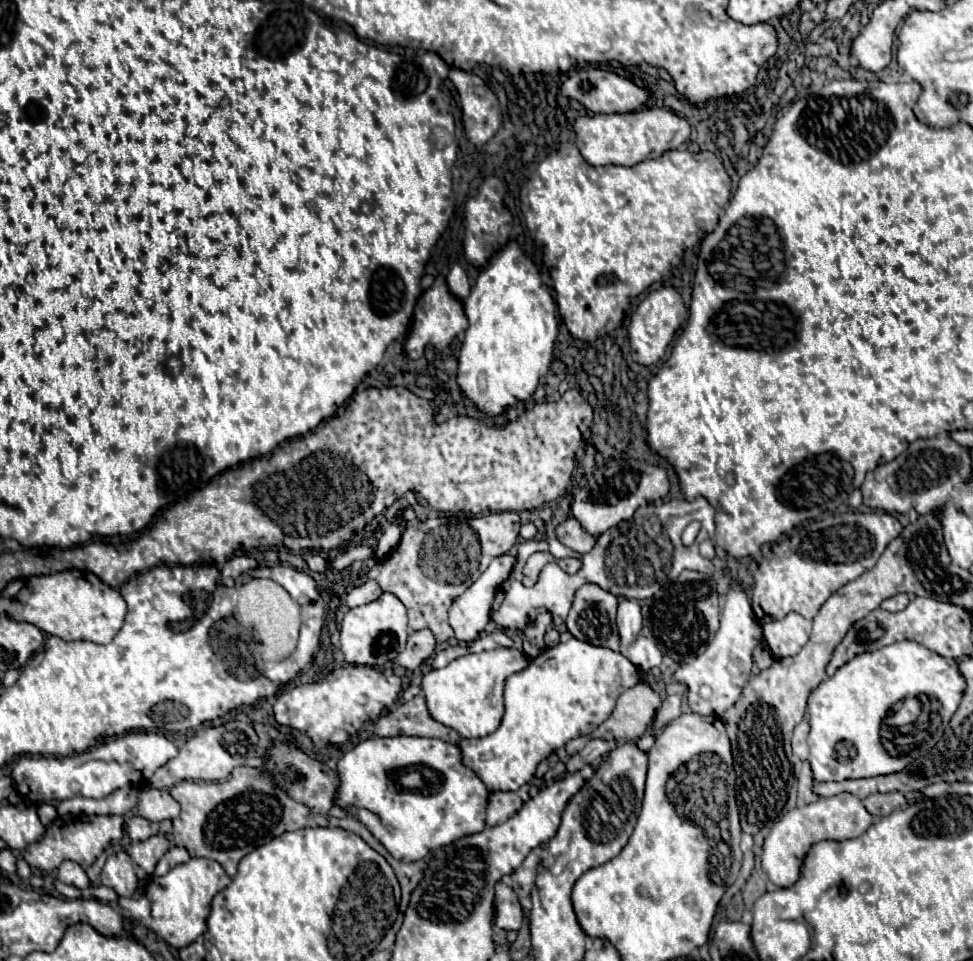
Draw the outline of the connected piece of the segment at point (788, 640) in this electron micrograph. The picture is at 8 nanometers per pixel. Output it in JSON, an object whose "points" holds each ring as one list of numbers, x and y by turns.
{"points":[[789,613,781,621,765,623,763,639,773,659,797,655,809,639,809,621,797,613]]}

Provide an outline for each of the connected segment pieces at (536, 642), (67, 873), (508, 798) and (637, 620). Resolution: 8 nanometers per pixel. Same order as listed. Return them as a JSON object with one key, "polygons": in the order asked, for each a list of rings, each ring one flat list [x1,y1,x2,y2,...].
{"polygons":[[[541,613,537,615,537,619,525,627,525,637,523,637,523,651,527,657,535,659,541,651,545,651,545,643,543,643,543,635,547,631,547,627,553,625,553,615,549,613]],[[63,861,57,869,57,879,61,883,67,883,67,885,73,885,77,889,87,889,89,887,89,877,87,873,73,861]],[[495,791,489,795,489,805,487,805,487,823,489,825,499,825,507,821,513,813,517,813,523,805,521,793,501,793]],[[621,599,617,611,617,627,621,635,621,647,629,647,641,633,641,611,637,601]]]}

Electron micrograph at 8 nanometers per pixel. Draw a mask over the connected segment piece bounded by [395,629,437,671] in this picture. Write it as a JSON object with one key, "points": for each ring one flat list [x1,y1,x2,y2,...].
{"points":[[421,629,421,631,415,631,413,635,409,635,407,639,407,647,403,653,397,655,395,663,413,671,417,669,425,659,429,659,435,651,435,637,429,629]]}

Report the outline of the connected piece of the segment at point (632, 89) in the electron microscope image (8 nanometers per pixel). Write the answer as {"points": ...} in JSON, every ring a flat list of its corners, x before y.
{"points":[[581,69,575,75,567,77,565,83,561,85,561,93,565,97,575,97,581,105,591,105,591,113,627,113,627,111,635,111,641,109,647,101,647,91,637,87,635,83,631,83,629,79,623,79,615,73,609,71,601,71,601,69]]}

